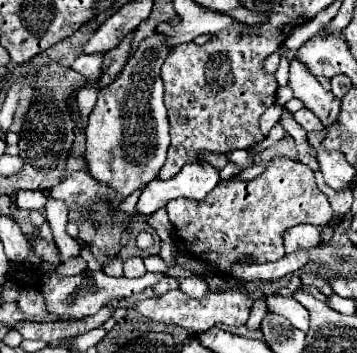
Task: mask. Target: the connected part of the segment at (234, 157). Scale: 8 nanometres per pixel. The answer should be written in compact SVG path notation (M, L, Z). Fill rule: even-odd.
M233 150L233 152L229 152L229 154L227 154L229 162L231 162L231 164L235 164L235 166L239 166L241 170L249 168L249 166L253 164L255 156L257 156L257 154L253 154L253 152L249 152L249 150Z

